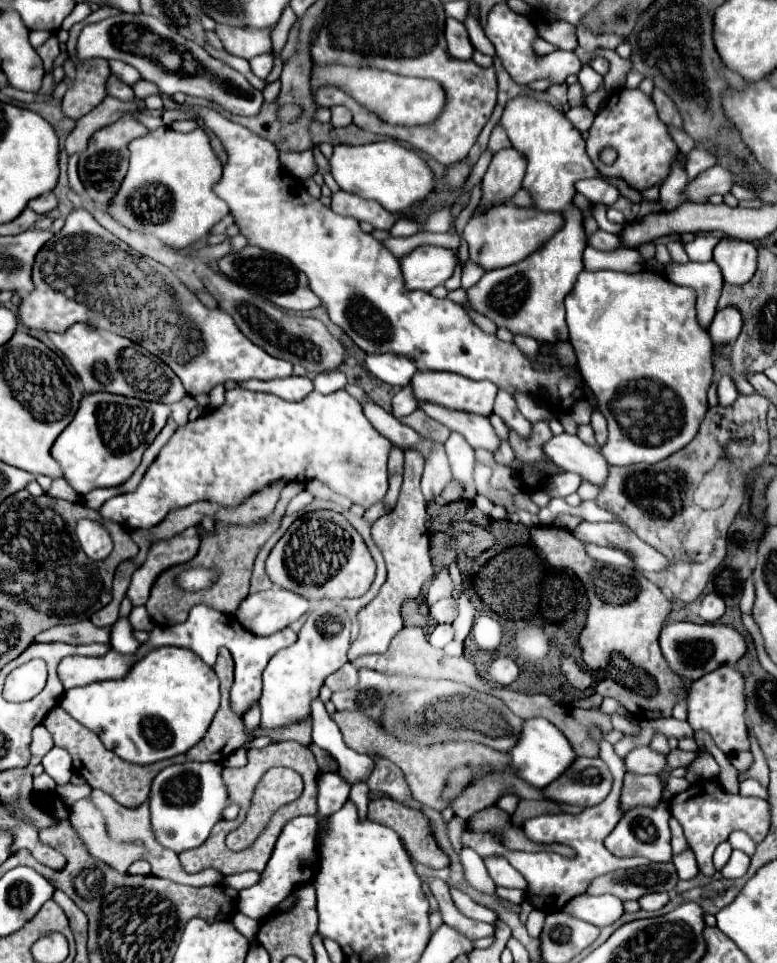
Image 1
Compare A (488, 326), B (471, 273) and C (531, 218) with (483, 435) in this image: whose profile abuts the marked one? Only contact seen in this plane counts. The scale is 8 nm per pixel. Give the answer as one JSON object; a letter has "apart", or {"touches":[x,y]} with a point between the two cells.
{"A":"apart","B":"apart","C":"apart"}

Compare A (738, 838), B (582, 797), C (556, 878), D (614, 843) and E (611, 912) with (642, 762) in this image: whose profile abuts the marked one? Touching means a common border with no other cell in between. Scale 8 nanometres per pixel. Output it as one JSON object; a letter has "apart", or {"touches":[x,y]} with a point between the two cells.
{"A":"apart","B":"apart","C":{"touches":[624,764]},"D":"apart","E":"apart"}

